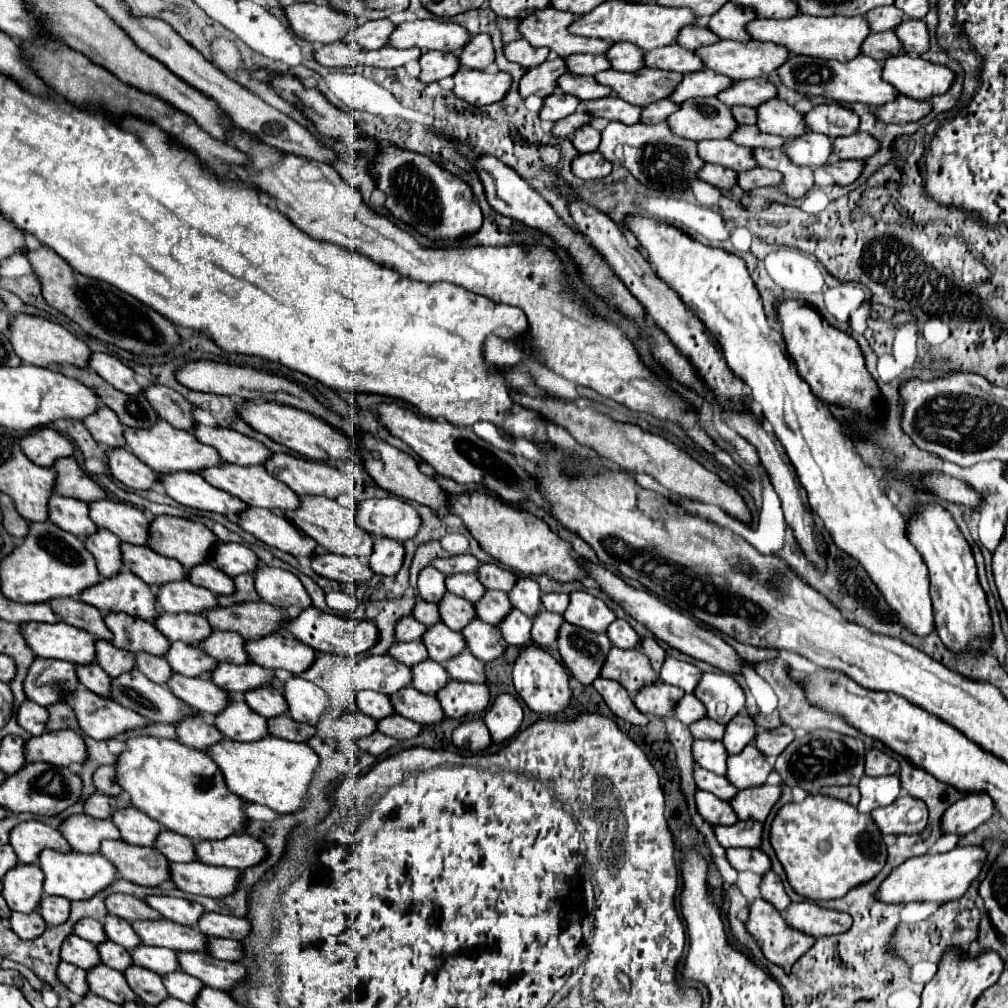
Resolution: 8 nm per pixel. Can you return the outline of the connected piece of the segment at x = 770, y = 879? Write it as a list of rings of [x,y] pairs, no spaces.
[[[767,871],[767,873],[761,877],[759,891],[761,891],[761,897],[763,897],[765,901],[769,901],[777,911],[785,911],[785,907],[791,903],[791,899],[787,897],[787,893],[785,893],[785,889],[783,889],[781,879],[779,879],[773,871]]]

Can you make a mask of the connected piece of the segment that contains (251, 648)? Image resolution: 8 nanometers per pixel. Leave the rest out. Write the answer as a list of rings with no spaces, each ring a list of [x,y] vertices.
[[[273,631],[255,641],[245,641],[245,651],[249,661],[265,669],[279,667],[291,673],[301,673],[315,661],[315,651],[309,645],[293,637],[285,637],[281,631]]]

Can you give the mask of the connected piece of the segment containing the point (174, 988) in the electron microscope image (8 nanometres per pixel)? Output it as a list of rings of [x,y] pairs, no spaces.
[[[177,969],[173,973],[167,973],[161,979],[163,979],[163,985],[169,991],[169,995],[175,997],[175,999],[181,999],[185,1003],[193,1003],[195,997],[197,997],[197,993],[203,987],[203,983],[199,979],[183,973],[181,969]]]

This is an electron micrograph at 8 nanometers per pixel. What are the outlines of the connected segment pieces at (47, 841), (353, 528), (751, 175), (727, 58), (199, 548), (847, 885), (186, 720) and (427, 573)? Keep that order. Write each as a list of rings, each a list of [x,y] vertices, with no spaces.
[[[23,821],[11,829],[9,843],[21,863],[35,863],[41,849],[51,847],[57,851],[69,851],[69,843],[59,835],[57,829],[41,821]]]
[[[303,495],[299,497],[299,507],[293,511],[285,511],[285,517],[299,527],[303,533],[307,533],[321,549],[329,553],[341,553],[341,555],[353,555],[357,559],[367,559],[373,551],[373,541],[365,531],[353,523],[353,509],[341,507],[337,501],[319,497],[319,495]]]
[[[755,167],[749,171],[739,171],[737,173],[737,185],[749,193],[755,187],[765,187],[765,185],[779,185],[781,183],[781,175],[777,171],[771,169],[763,169],[763,167]]]
[[[719,41],[707,47],[699,47],[695,51],[695,55],[703,61],[703,65],[707,69],[713,69],[715,73],[727,75],[729,79],[751,79],[751,77],[765,77],[767,73],[771,73],[773,69],[779,67],[779,63],[785,63],[785,59],[789,57],[789,51],[781,45],[775,43],[765,43],[765,41]]]
[[[157,515],[149,525],[147,545],[159,555],[177,559],[183,567],[195,567],[209,559],[215,541],[217,537],[203,523]]]
[[[809,793],[801,803],[783,805],[771,823],[769,841],[793,891],[813,901],[845,895],[851,887],[875,877],[887,859],[881,831],[871,817],[821,793]]]
[[[193,713],[193,715],[185,715],[177,725],[177,739],[189,747],[195,749],[207,749],[211,743],[221,741],[221,733],[217,731],[215,725],[205,723],[201,713]]]
[[[425,567],[419,571],[417,597],[421,597],[423,601],[437,603],[437,599],[441,599],[445,591],[445,575],[441,575],[441,571],[437,571],[435,567]]]

